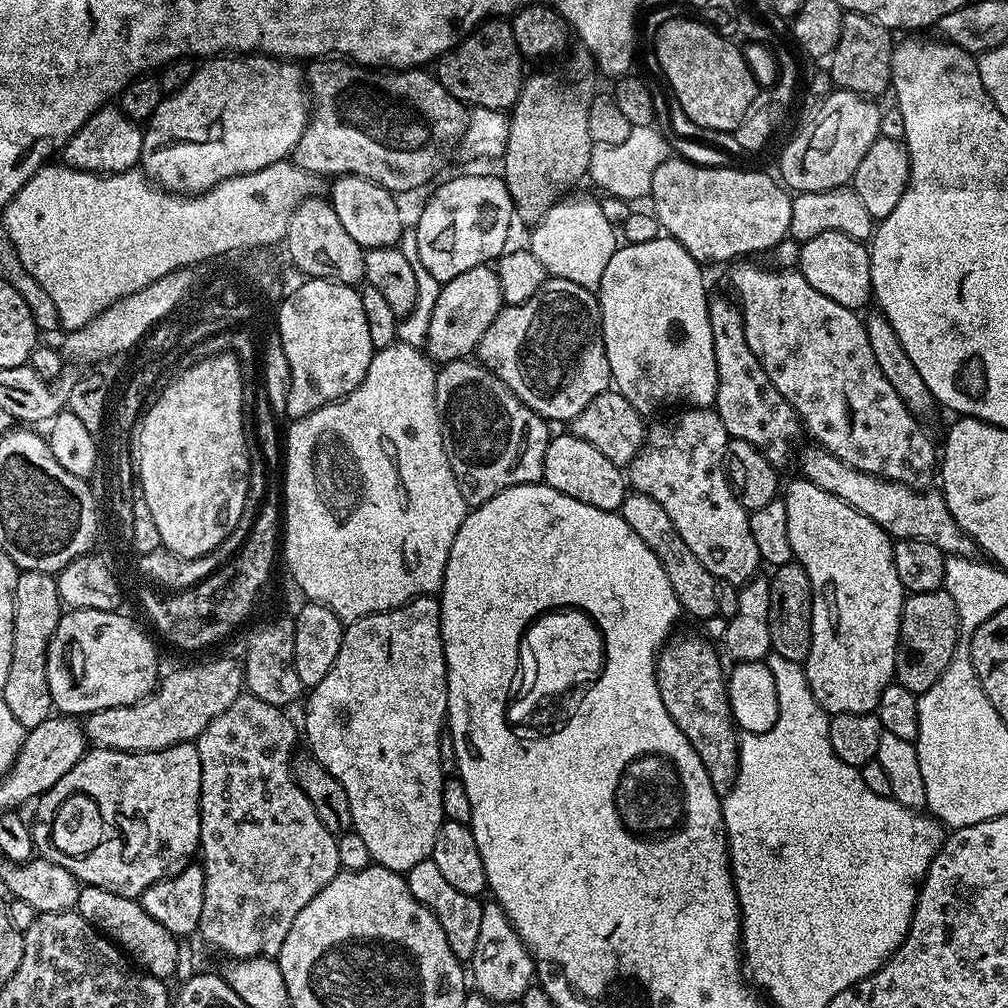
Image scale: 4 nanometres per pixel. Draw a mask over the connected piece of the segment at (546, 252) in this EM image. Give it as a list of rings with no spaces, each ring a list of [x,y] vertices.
[[[561,199],[544,217],[539,224],[531,229],[531,252],[542,262],[545,273],[549,277],[578,282],[578,286],[599,289],[602,274],[606,274],[606,266],[618,247],[617,229],[602,214],[600,200],[568,200]]]

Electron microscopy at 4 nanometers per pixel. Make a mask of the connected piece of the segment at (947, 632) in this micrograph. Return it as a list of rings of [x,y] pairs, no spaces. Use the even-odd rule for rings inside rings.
[[[941,590],[909,595],[904,601],[904,614],[900,623],[895,683],[917,694],[930,690],[950,666],[959,637],[958,610],[954,606],[954,598],[950,598],[948,592]]]

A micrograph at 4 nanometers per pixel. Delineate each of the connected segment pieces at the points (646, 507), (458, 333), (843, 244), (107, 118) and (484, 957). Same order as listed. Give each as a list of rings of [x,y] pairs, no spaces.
[[[633,491],[625,495],[619,513],[626,526],[630,526],[630,530],[634,530],[634,534],[638,534],[638,538],[642,538],[642,542],[646,542],[650,550],[654,550],[658,562],[662,562],[662,570],[666,570],[666,578],[670,578],[670,586],[674,586],[674,594],[681,609],[701,622],[713,619],[718,613],[717,578],[714,574],[710,574],[710,570],[706,570],[706,566],[702,566],[702,562],[698,562],[690,546],[686,546],[682,534],[678,534],[674,522],[670,522],[666,510],[662,510],[662,506],[654,502],[654,498]]]
[[[480,265],[458,274],[458,278],[450,278],[450,282],[441,287],[438,302],[434,302],[434,310],[430,314],[427,355],[440,366],[471,357],[503,307],[505,302],[500,277],[491,265]]]
[[[827,232],[818,234],[818,238],[810,238],[800,244],[800,262],[798,270],[821,294],[826,298],[834,298],[838,306],[846,306],[853,310],[860,310],[867,300],[873,299],[872,257],[869,249],[861,241],[850,238],[841,232]]]
[[[116,106],[100,108],[90,119],[76,131],[62,149],[62,160],[67,167],[79,172],[93,172],[96,176],[118,176],[123,172],[133,171],[139,165],[142,154],[144,133],[137,121],[128,119],[128,115]]]
[[[495,902],[484,904],[482,927],[478,933],[478,946],[470,961],[470,980],[476,983],[475,991],[487,1000],[498,1002],[502,1006],[518,1002],[534,984],[534,961],[529,948],[508,921],[508,915],[502,906]]]

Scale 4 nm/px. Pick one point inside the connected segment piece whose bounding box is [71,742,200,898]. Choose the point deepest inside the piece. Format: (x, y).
(161, 790)

